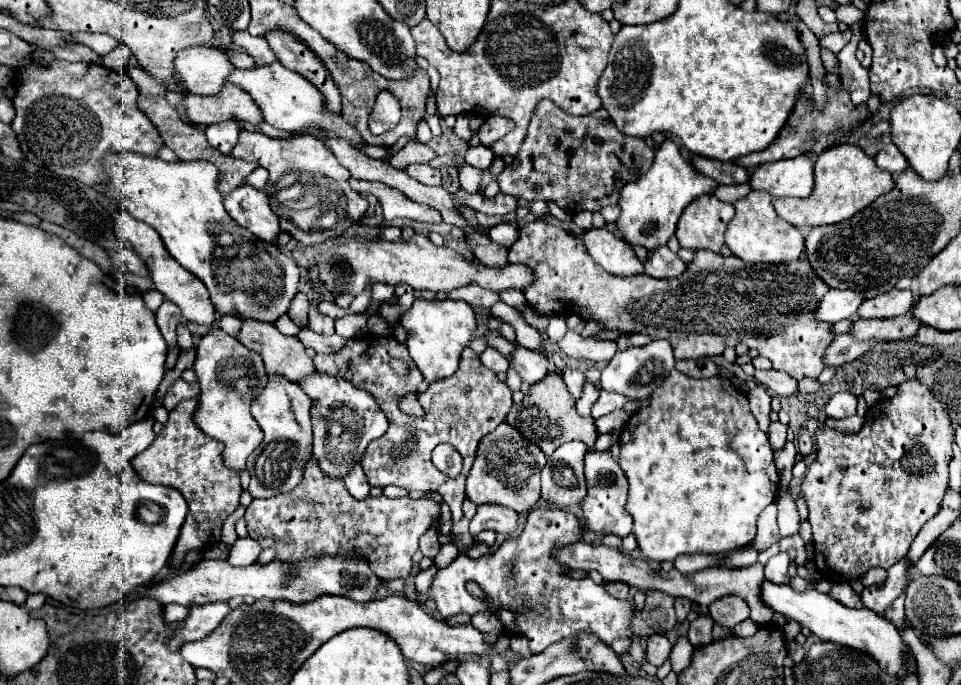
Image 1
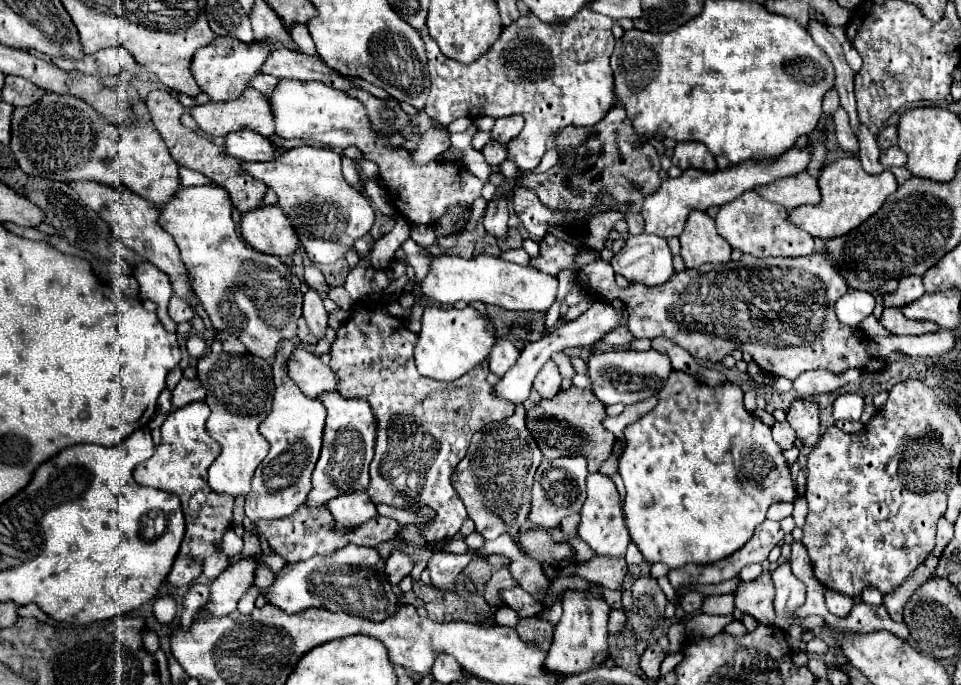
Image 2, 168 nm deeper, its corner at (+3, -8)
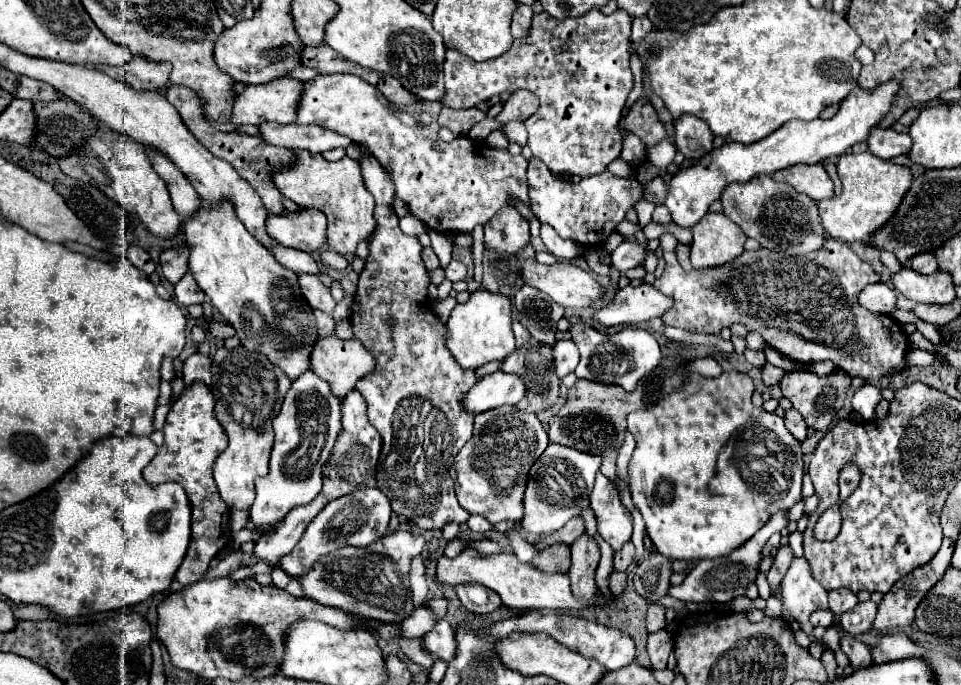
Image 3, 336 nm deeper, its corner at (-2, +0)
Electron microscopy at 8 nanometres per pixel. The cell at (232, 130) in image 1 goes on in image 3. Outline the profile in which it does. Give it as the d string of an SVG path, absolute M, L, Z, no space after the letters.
M265 122L259 126L261 138L275 146L285 146L293 150L309 150L313 154L333 150L337 146L349 146L351 140L345 140L345 136L337 132L329 132L321 126L301 126L301 124L273 124Z

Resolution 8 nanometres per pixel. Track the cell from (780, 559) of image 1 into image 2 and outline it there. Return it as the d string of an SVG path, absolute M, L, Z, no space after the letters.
M780 564L772 572L772 580L776 586L776 626L786 628L786 614L794 614L794 608L804 604L806 598L806 586L792 574L790 564Z

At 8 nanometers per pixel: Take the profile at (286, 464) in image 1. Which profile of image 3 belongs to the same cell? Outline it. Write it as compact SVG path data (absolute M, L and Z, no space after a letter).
M309 370L291 384L281 412L273 420L273 430L275 446L271 452L269 476L255 480L257 498L249 510L249 518L259 530L259 536L273 532L277 520L283 520L295 506L309 504L321 492L323 466L341 434L341 400L333 396L333 390L325 380Z

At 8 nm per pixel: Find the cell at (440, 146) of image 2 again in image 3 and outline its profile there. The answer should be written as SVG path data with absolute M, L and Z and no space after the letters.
M441 108L439 114L439 126L451 128L457 136L465 136L469 128L477 122L481 122L487 114L479 108L465 108L465 110L455 110L455 108Z

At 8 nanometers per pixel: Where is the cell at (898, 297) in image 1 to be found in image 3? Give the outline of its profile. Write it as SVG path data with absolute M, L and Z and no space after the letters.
M921 252L913 256L909 262L917 272L923 272L923 274L933 274L937 270L937 258L935 254L929 254L929 252Z

